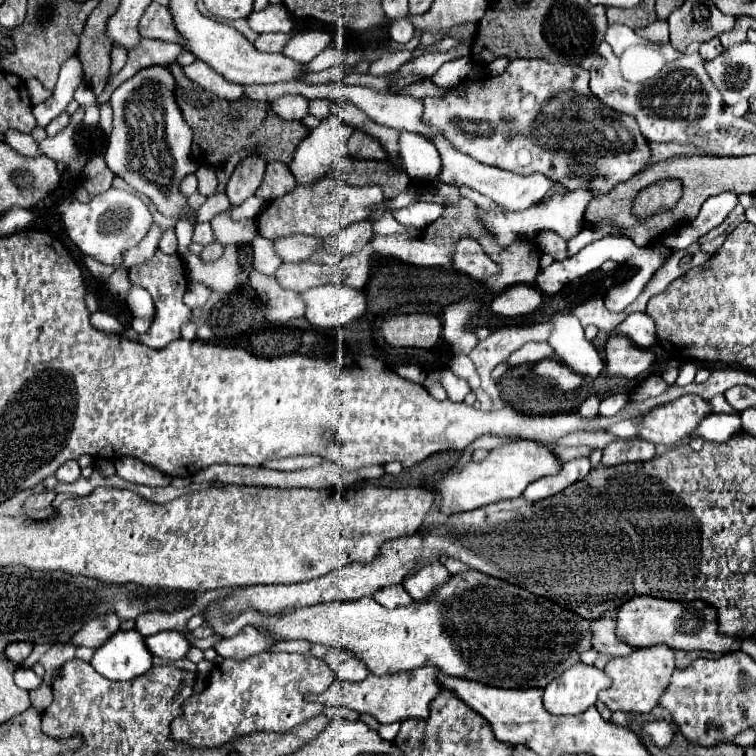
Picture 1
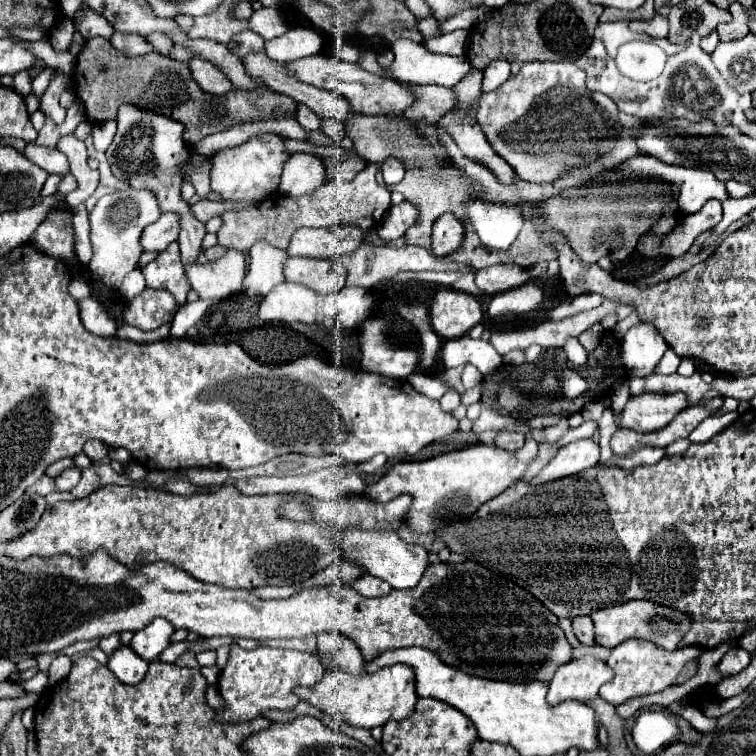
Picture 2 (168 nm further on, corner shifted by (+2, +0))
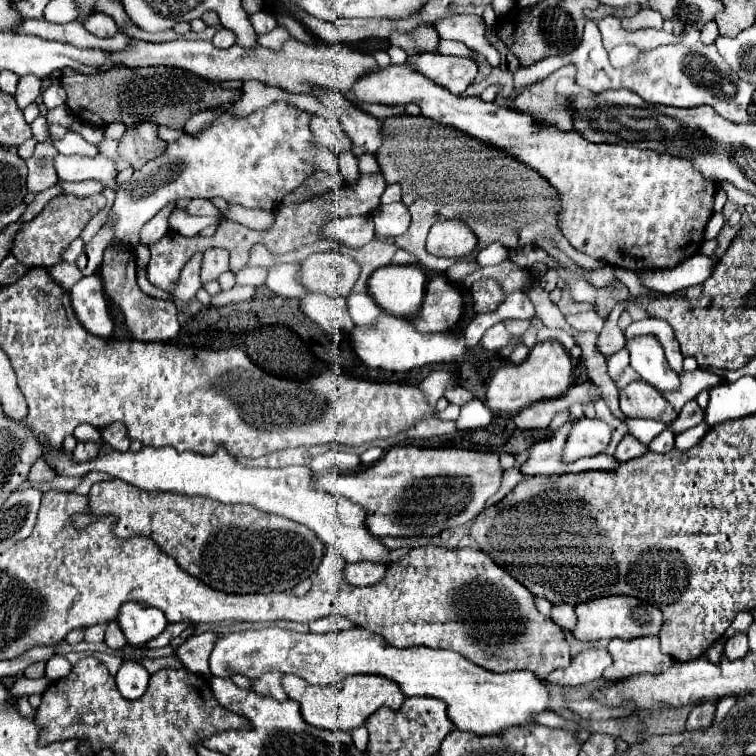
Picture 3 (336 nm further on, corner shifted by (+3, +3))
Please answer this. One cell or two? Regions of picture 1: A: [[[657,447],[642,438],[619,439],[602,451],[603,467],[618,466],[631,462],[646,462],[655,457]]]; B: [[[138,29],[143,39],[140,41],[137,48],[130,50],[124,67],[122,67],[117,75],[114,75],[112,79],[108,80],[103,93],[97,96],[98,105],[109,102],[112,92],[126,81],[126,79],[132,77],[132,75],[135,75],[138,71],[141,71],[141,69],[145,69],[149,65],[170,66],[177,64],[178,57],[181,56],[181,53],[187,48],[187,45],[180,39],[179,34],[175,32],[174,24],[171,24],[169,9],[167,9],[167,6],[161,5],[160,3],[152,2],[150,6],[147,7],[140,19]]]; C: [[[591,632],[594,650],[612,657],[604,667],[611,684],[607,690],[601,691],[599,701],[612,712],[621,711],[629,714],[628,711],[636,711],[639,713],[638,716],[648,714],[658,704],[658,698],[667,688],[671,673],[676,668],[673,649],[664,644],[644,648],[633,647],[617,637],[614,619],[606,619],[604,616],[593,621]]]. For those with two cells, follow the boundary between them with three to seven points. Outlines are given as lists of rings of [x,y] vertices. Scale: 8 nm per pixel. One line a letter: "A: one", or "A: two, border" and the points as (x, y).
A: one
B: two, border (143, 38), (169, 40), (179, 43), (185, 49)
C: two, border (637, 648), (625, 656), (615, 656), (612, 658)

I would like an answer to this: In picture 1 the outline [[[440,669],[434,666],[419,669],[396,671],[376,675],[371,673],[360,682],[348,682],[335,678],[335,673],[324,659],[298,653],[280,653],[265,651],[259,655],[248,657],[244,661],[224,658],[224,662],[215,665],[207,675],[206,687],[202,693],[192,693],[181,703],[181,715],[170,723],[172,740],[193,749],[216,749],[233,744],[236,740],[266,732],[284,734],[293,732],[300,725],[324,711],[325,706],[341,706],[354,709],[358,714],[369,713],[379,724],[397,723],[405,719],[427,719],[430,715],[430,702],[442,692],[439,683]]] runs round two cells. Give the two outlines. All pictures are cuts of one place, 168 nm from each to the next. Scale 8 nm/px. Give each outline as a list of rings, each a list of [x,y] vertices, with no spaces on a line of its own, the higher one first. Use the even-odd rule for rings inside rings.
[[[265,651],[248,657],[244,661],[224,658],[224,662],[215,665],[207,675],[206,687],[202,693],[192,693],[181,703],[181,715],[170,723],[172,740],[193,749],[216,749],[233,744],[236,740],[266,732],[284,734],[293,732],[300,725],[324,711],[325,705],[306,700],[306,694],[320,694],[335,680],[335,673],[324,659],[298,653],[280,653]]]
[[[434,666],[419,669],[396,671],[376,675],[371,673],[360,682],[348,682],[335,678],[323,693],[306,694],[306,700],[325,706],[341,706],[354,709],[358,714],[369,713],[379,724],[397,723],[405,719],[427,719],[430,715],[430,702],[442,692],[439,683],[440,669]]]

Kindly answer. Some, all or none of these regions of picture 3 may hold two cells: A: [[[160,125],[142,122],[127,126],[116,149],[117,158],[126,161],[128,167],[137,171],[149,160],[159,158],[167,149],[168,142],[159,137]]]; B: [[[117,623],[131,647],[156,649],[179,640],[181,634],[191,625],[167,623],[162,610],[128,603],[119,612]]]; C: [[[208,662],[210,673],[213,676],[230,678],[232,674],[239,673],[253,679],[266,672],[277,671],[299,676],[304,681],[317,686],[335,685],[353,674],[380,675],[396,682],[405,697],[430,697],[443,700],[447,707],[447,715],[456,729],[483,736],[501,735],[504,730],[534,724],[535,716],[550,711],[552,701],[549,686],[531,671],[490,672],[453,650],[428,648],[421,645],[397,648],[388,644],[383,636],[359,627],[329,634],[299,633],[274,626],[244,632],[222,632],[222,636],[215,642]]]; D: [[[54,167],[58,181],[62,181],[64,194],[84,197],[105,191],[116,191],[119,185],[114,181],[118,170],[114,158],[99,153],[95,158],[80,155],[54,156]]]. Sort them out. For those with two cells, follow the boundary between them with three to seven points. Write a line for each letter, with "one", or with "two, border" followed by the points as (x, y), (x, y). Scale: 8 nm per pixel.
A: one
B: two, border (168, 623), (157, 636), (146, 646)
C: one
D: two, border (62, 181), (97, 179), (107, 189)

